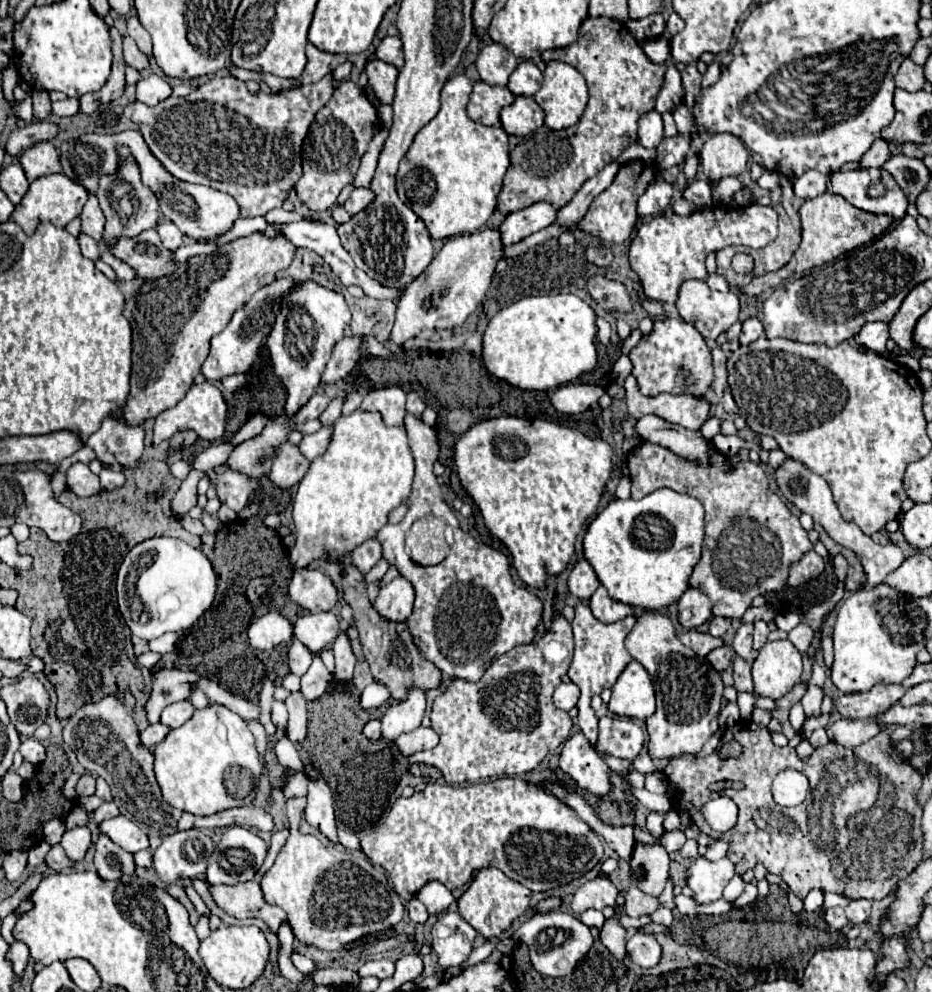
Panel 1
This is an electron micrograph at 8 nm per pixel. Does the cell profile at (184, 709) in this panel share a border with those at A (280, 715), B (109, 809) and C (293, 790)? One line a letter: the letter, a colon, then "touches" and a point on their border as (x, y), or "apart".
A: apart
B: apart
C: apart

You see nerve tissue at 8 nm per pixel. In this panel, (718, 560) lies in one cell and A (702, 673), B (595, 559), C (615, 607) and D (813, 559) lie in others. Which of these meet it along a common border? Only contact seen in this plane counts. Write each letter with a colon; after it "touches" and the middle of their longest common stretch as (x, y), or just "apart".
A: apart
B: touches (703, 518)
C: apart
D: touches (795, 562)

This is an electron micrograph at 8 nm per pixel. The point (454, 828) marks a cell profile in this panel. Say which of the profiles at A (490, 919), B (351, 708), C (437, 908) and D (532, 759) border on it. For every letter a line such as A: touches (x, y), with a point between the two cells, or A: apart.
A: touches (507, 876)
B: touches (375, 823)
C: touches (433, 880)
D: touches (478, 781)

